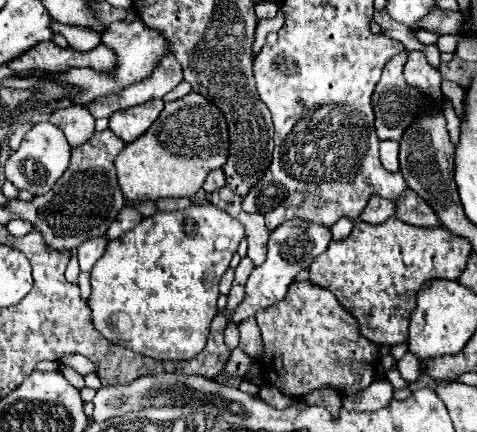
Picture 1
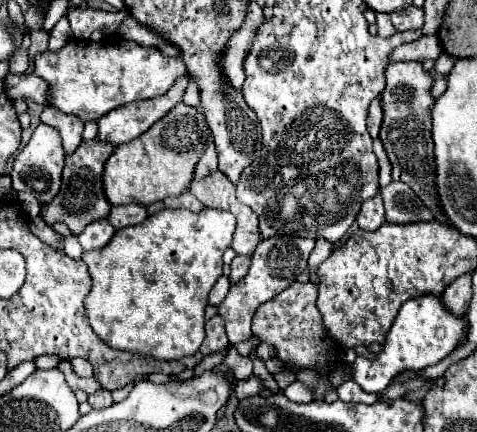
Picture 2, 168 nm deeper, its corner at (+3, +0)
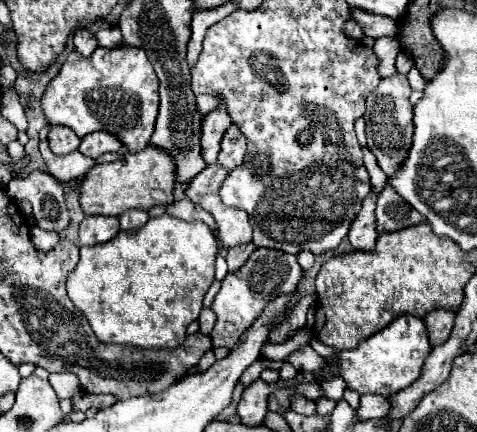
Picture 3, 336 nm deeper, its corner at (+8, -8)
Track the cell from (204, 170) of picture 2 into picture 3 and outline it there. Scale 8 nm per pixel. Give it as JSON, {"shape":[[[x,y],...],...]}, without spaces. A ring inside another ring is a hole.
{"shape":[[[216,96],[216,100],[220,102],[220,106],[212,112],[208,112],[206,116],[202,116],[202,124],[200,124],[200,146],[202,146],[202,160],[206,164],[214,164],[216,156],[220,152],[220,140],[224,136],[224,132],[228,130],[228,126],[232,124],[226,104],[220,96]]]}

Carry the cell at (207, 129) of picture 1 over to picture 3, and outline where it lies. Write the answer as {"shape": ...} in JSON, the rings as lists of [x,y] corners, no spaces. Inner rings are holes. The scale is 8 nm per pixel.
{"shape":[[[148,144],[148,148],[140,152],[126,152],[124,162],[114,160],[108,164],[96,164],[84,178],[80,188],[80,204],[86,216],[104,214],[104,216],[120,216],[126,210],[142,208],[150,210],[155,205],[168,205],[174,201],[176,186],[176,164],[164,148]]]}

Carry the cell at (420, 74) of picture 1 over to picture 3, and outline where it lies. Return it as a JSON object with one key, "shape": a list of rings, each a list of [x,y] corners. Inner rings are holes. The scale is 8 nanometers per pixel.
{"shape":[[[394,74],[390,78],[382,78],[378,88],[368,96],[366,100],[366,136],[368,136],[368,148],[376,156],[380,168],[386,172],[388,178],[396,176],[404,160],[408,158],[408,152],[412,148],[414,138],[414,108],[410,104],[412,88],[408,84],[406,74]]]}

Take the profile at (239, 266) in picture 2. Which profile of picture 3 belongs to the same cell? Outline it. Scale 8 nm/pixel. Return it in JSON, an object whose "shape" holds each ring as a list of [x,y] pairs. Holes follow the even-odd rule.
{"shape":[[[250,242],[250,244],[244,244],[244,246],[230,248],[230,250],[228,250],[228,256],[226,256],[228,272],[236,272],[236,270],[240,270],[240,268],[246,264],[246,260],[248,260],[248,256],[252,254],[254,248],[256,248],[256,246],[254,246],[252,242]]]}

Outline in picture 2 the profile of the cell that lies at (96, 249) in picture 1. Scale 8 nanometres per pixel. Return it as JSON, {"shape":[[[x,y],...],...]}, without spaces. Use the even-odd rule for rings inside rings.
{"shape":[[[95,220],[93,224],[87,224],[85,230],[79,234],[79,242],[83,246],[83,250],[95,250],[95,248],[103,248],[115,234],[113,224],[109,224],[109,220]]]}

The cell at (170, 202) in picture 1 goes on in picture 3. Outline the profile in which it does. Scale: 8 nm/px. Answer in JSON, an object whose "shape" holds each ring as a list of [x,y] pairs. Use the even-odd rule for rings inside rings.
{"shape":[[[188,198],[170,202],[170,204],[166,206],[166,212],[172,214],[172,216],[176,216],[176,218],[180,218],[180,220],[188,220],[188,222],[190,222],[190,220],[202,220],[202,222],[206,222],[212,230],[216,230],[216,222],[214,222],[212,214],[208,214],[206,210],[202,210],[198,204],[192,204]]]}

